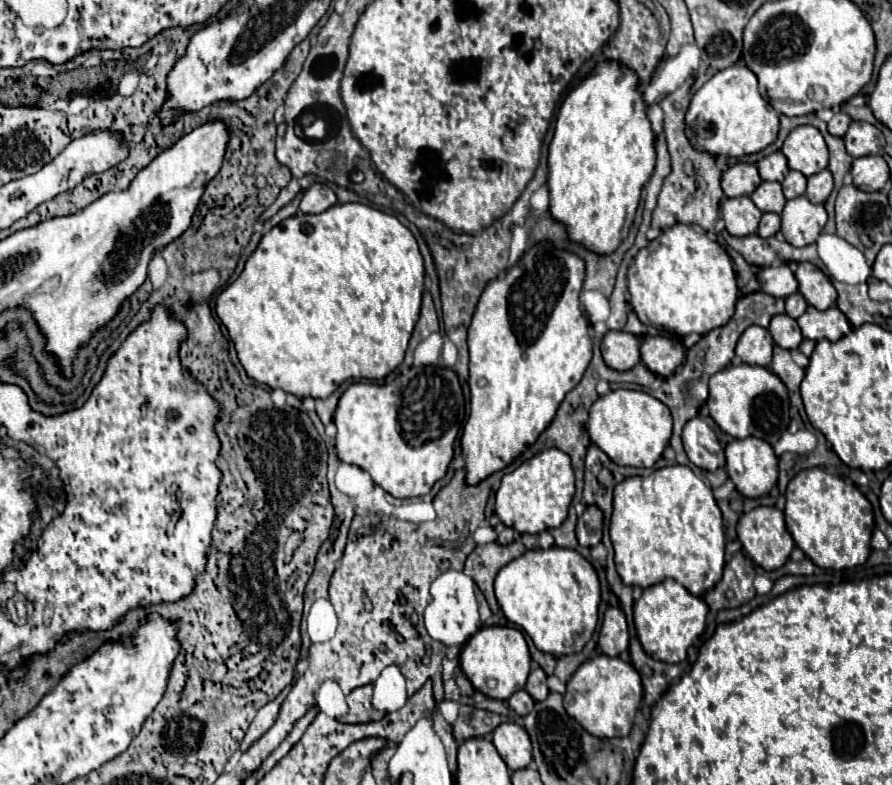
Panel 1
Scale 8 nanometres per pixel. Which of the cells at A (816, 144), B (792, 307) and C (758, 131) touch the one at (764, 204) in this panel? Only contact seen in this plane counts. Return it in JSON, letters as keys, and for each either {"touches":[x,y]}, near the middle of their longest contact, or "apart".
{"A":"apart","B":"apart","C":"apart"}

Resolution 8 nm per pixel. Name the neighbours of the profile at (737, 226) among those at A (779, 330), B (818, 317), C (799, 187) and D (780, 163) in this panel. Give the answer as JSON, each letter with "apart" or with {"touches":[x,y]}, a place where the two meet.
{"A":"apart","B":"apart","C":"apart","D":"apart"}

